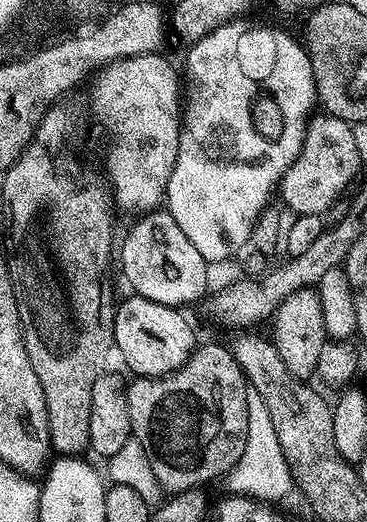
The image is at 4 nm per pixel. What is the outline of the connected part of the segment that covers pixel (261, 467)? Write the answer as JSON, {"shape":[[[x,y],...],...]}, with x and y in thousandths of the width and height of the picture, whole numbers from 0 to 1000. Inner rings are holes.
{"shape":[[[689,751],[681,764],[681,812],[676,814],[676,841],[665,856],[665,872],[654,872],[654,879],[602,916],[599,929],[616,935],[613,943],[627,948],[654,952],[689,952],[695,960],[722,960],[728,964],[757,964],[766,952],[779,952],[804,935],[801,912],[790,908],[790,891],[779,885],[779,874],[763,852],[763,841],[752,833],[752,826],[741,814],[741,803],[730,795],[730,787],[719,780],[719,772],[708,764],[703,753]]]}

